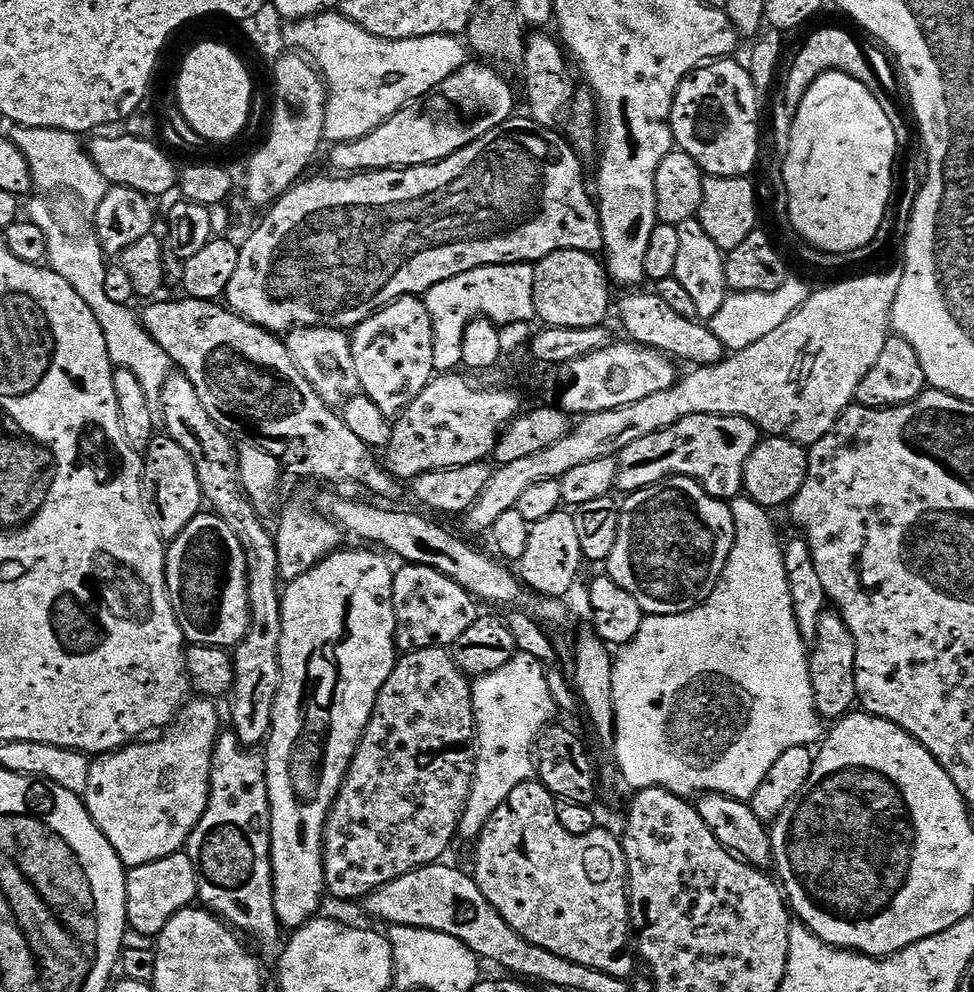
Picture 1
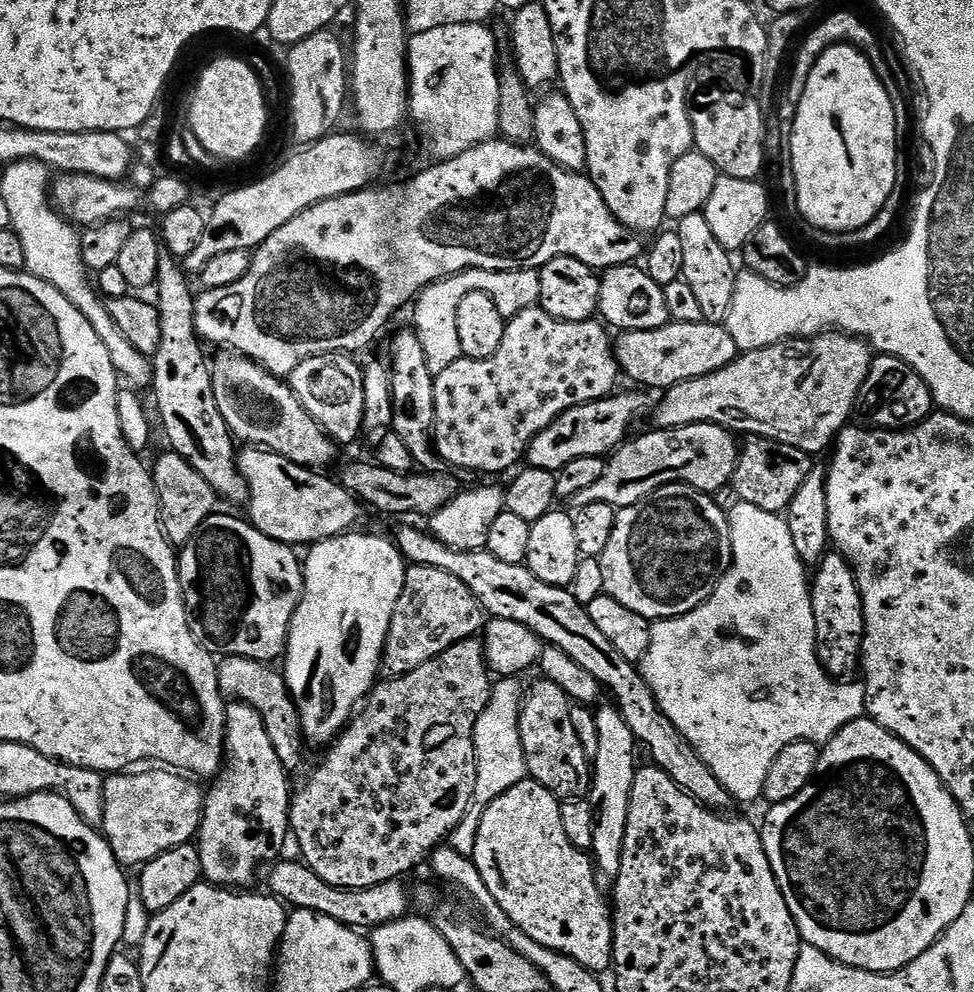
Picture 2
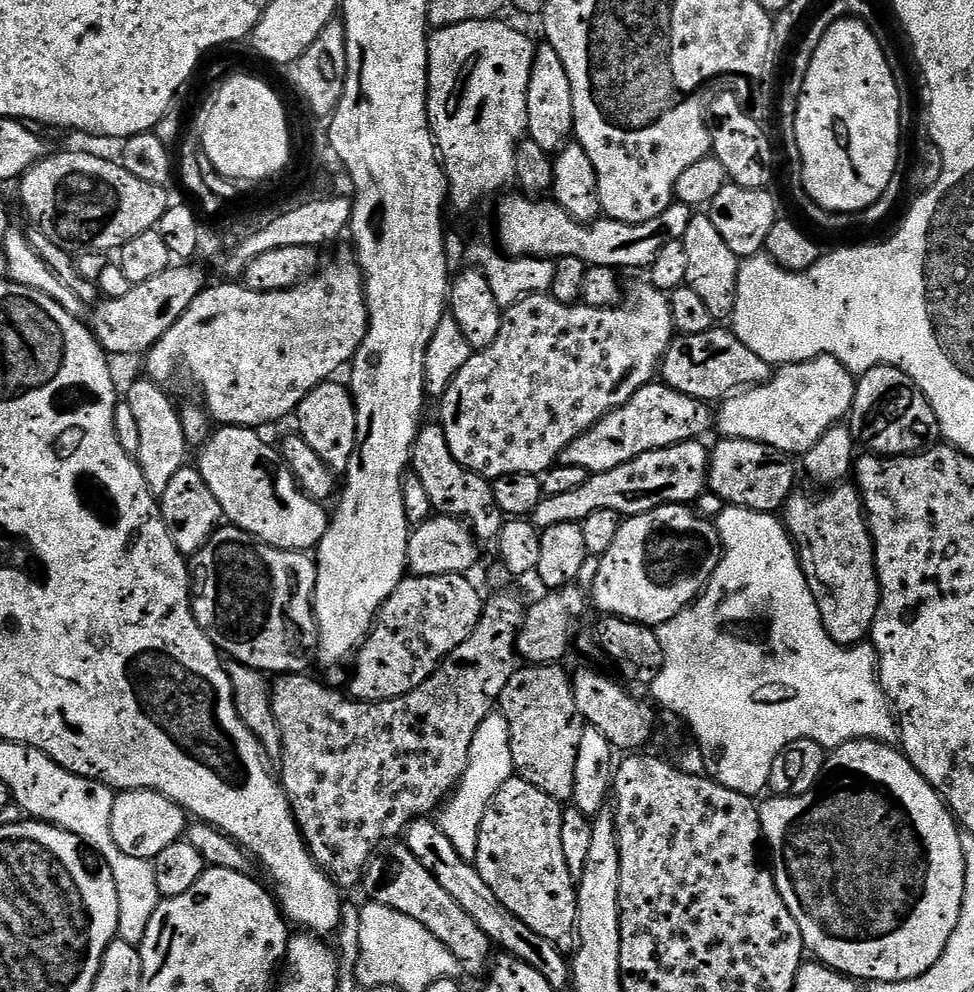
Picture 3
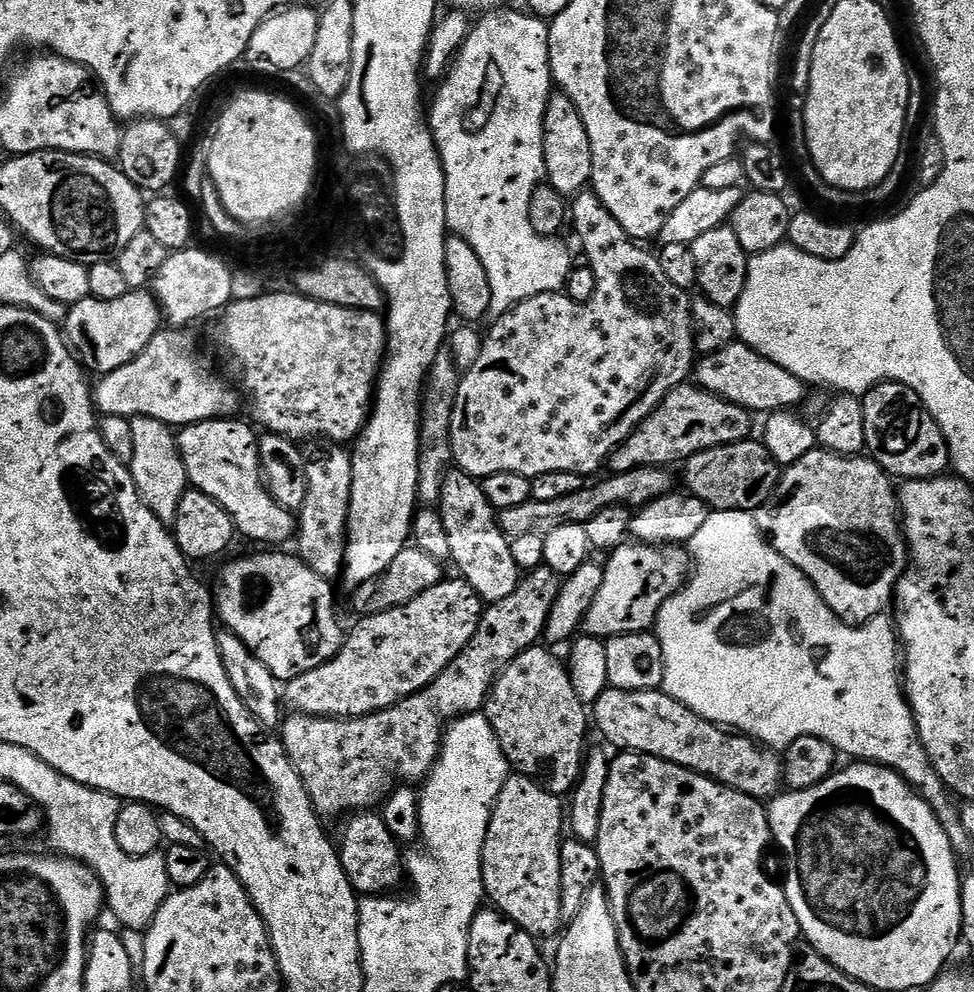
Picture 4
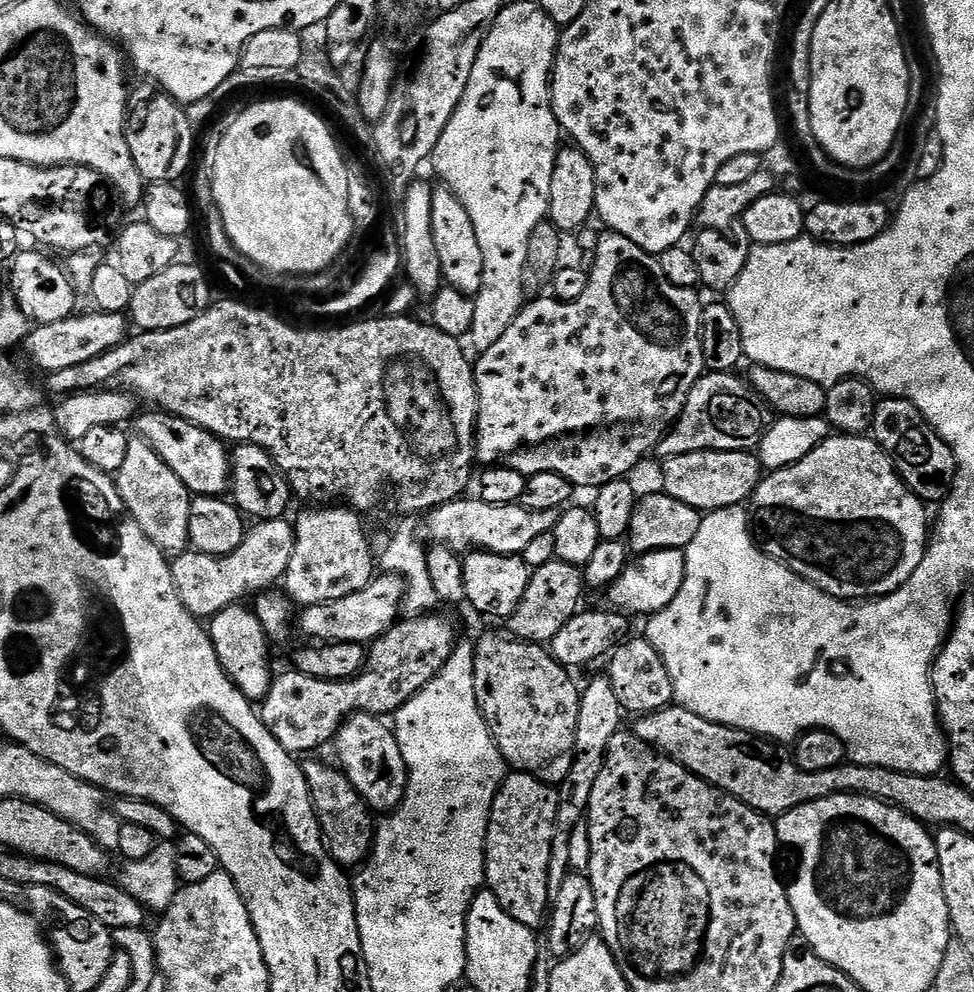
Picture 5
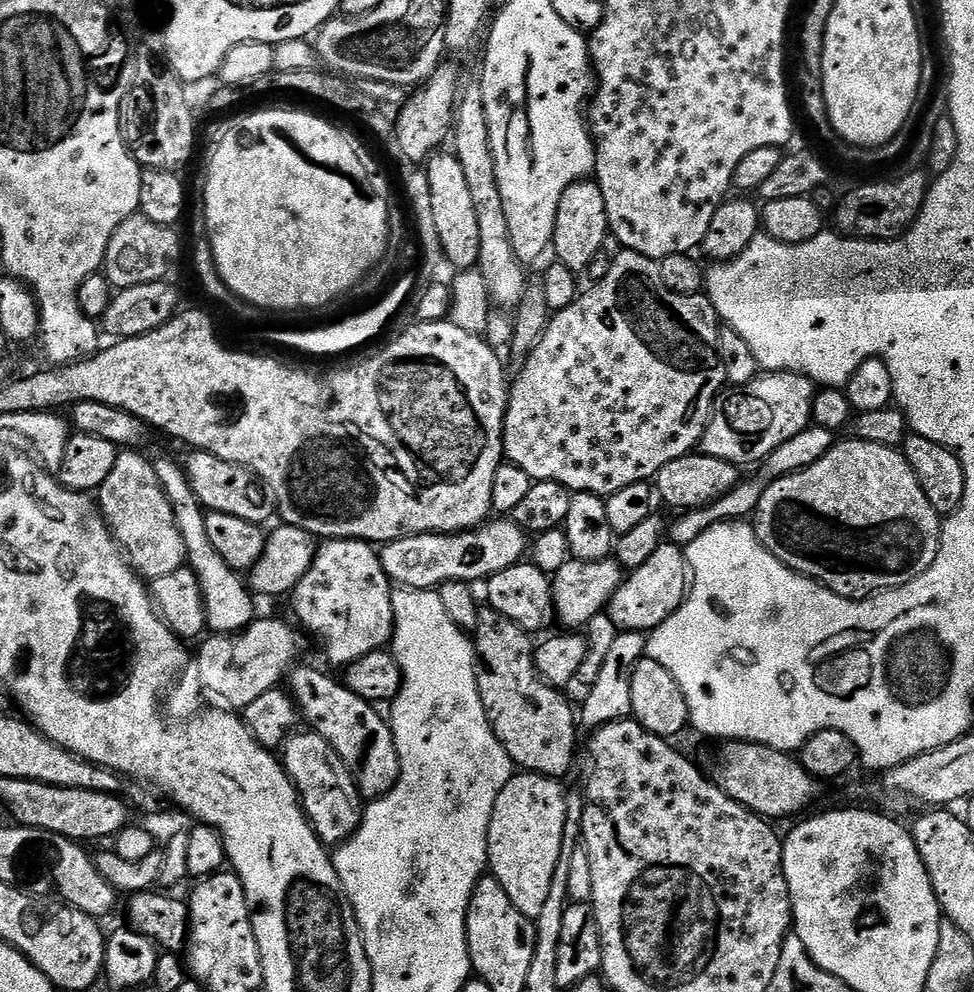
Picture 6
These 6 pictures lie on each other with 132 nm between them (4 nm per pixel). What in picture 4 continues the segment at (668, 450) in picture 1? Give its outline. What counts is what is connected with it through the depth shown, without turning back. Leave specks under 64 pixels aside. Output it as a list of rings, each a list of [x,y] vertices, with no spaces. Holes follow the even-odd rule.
[[[667,467],[635,468],[629,472],[617,472],[608,474],[605,480],[597,479],[597,484],[589,483],[579,488],[574,494],[566,494],[566,498],[557,498],[551,502],[538,502],[527,500],[522,506],[510,506],[499,513],[500,528],[504,535],[511,538],[518,534],[550,534],[550,530],[558,526],[570,526],[571,524],[584,524],[598,510],[606,510],[606,506],[615,504],[627,504],[633,510],[639,510],[652,500],[664,496],[673,491],[672,476]]]

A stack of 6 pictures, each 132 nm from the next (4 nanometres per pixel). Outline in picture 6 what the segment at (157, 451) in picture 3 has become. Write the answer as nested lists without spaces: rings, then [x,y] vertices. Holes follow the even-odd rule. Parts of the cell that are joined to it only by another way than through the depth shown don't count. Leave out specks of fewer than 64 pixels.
[[[124,450],[117,455],[114,470],[110,470],[106,482],[98,489],[98,503],[128,563],[145,581],[151,582],[185,567],[188,555],[170,498],[166,498],[162,482],[158,482],[155,463],[140,454]]]

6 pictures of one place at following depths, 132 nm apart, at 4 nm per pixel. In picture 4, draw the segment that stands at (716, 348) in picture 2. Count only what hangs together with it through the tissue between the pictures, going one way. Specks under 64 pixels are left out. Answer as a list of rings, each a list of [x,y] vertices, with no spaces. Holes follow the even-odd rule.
[[[733,342],[714,354],[700,356],[694,364],[694,380],[710,394],[720,396],[726,402],[734,402],[753,414],[795,409],[795,404],[803,400],[806,391],[804,381],[790,374],[790,370],[778,366],[778,362],[770,362],[770,358],[758,354],[743,342]]]

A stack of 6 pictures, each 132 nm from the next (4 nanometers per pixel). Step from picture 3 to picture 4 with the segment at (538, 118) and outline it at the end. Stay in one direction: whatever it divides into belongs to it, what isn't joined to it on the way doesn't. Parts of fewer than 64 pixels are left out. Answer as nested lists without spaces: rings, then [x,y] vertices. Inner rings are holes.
[[[553,94],[548,97],[544,115],[544,174],[546,182],[558,194],[571,198],[585,191],[592,183],[594,154],[590,154],[590,134],[582,126],[582,114],[570,97]]]

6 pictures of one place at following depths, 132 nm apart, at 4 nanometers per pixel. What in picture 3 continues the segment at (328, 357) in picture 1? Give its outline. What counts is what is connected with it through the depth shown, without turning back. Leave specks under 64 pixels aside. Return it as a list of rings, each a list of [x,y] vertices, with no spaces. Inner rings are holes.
[[[337,382],[320,384],[296,408],[294,421],[298,427],[298,435],[307,442],[310,450],[326,462],[326,466],[337,474],[348,471],[350,458],[356,445],[356,403],[352,401],[351,391]]]

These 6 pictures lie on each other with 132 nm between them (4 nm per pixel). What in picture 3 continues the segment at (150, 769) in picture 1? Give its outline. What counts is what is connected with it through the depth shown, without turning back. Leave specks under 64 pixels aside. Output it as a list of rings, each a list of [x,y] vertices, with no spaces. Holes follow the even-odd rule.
[[[145,788],[124,790],[117,795],[114,802],[110,830],[122,854],[130,854],[130,858],[155,861],[156,856],[166,850],[166,846],[176,843],[185,835],[186,813],[170,798],[157,792]]]

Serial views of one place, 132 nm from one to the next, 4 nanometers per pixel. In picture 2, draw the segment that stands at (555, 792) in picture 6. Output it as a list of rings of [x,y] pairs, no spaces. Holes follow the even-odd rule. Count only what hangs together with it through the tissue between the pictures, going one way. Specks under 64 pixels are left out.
[[[531,778],[510,786],[510,790],[494,798],[482,814],[471,857],[478,866],[478,874],[482,874],[482,882],[486,882],[486,890],[494,894],[494,902],[506,910],[517,928],[534,938],[534,942],[566,954],[574,958],[574,962],[582,962],[582,966],[594,973],[604,974],[612,968],[610,900],[600,889],[602,880],[591,855],[585,849],[576,848],[570,838],[566,838],[566,830],[562,830],[560,805],[561,801],[550,794],[546,786]]]

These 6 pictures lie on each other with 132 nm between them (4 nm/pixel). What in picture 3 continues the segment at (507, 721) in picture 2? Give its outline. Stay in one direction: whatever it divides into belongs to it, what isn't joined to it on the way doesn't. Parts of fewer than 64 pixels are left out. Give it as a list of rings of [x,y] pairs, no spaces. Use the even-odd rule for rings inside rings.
[[[493,714],[478,726],[474,742],[470,746],[470,758],[460,783],[449,795],[446,803],[439,809],[438,823],[440,829],[454,842],[454,850],[462,854],[464,860],[475,861],[478,850],[478,830],[490,802],[498,794],[499,788],[507,780],[513,779],[514,769],[510,754],[510,726],[505,724],[503,716]]]

